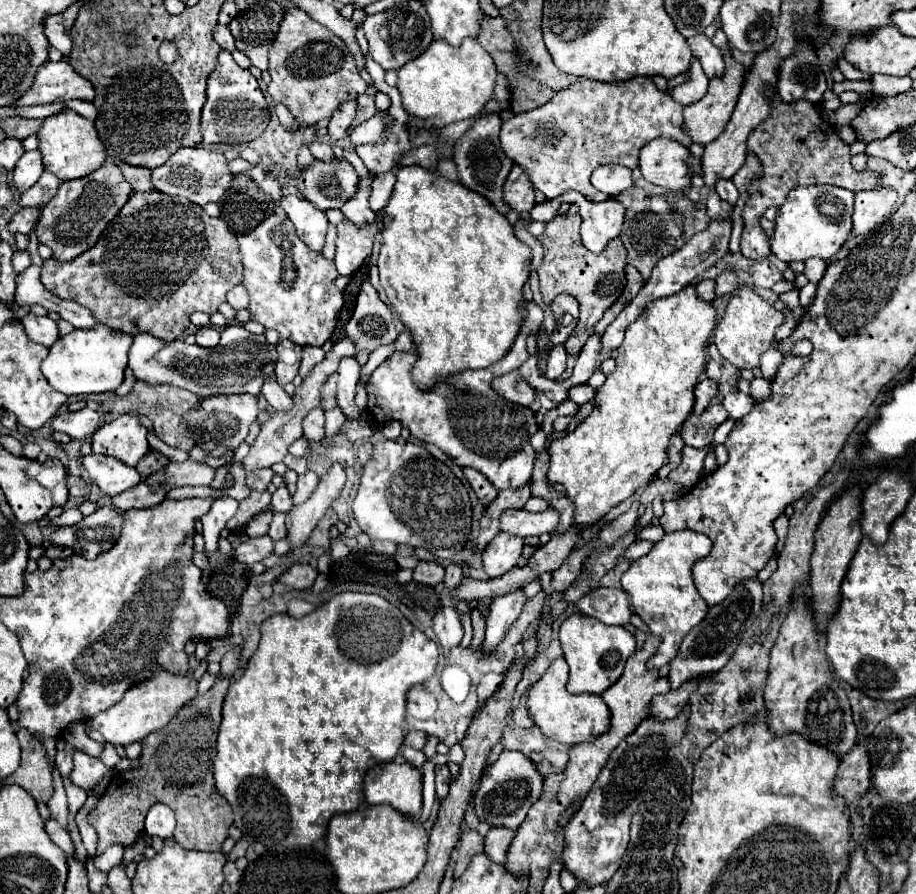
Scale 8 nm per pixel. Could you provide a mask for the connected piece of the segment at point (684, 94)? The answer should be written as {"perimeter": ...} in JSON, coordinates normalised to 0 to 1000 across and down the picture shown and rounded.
{"perimeter":[[[758,65],[755,74],[751,76],[749,92],[738,96],[731,105],[738,114],[742,114],[745,119],[751,119],[751,116],[758,116],[760,112],[769,110],[771,101],[773,101],[773,85],[769,83],[769,78],[764,74],[764,67]]]}

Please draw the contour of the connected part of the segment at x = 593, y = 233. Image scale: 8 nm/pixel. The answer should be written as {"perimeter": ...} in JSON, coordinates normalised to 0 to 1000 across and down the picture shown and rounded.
{"perimeter":[[[621,213],[609,220],[616,226],[627,226],[633,233],[635,242],[635,271],[646,282],[657,282],[662,273],[677,264],[681,251],[681,230],[664,221],[656,226],[640,224],[639,219],[629,213]]]}

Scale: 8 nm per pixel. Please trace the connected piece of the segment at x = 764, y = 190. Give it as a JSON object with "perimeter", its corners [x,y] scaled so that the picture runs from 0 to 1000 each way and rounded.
{"perimeter":[[[836,98],[836,110],[843,114],[841,130],[819,148],[814,163],[817,170],[823,170],[832,183],[832,197],[821,201],[814,208],[817,226],[812,228],[810,246],[810,266],[808,266],[808,282],[814,289],[832,291],[841,284],[841,273],[830,255],[830,244],[836,233],[856,228],[860,215],[867,208],[882,208],[882,206],[908,206],[924,210],[928,215],[952,213],[961,206],[961,195],[952,190],[932,190],[928,183],[928,163],[913,150],[913,141],[902,134],[900,123],[893,116],[882,112],[856,114],[847,101]]]}

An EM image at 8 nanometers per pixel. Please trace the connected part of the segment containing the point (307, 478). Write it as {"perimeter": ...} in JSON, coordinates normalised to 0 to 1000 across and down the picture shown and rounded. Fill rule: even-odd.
{"perimeter":[[[336,526],[336,528],[330,530],[330,532],[325,532],[323,553],[319,555],[319,557],[321,557],[321,564],[328,564],[328,562],[336,559],[336,555],[338,555],[341,548],[345,546],[345,539],[347,539],[347,537],[349,537],[349,535],[347,535],[345,528],[341,528],[341,526]]]}

